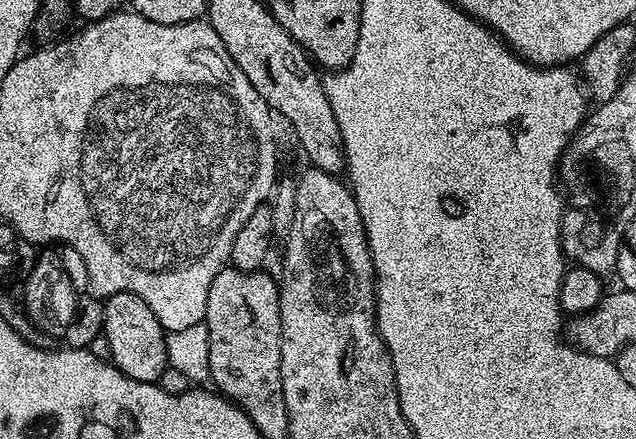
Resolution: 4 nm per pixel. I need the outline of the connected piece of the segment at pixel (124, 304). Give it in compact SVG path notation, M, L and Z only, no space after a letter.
M122 291L106 296L103 303L102 338L107 338L107 351L110 362L114 363L125 377L133 377L133 381L159 383L169 368L167 361L167 337L161 321L153 317L153 309L137 297L137 293Z

